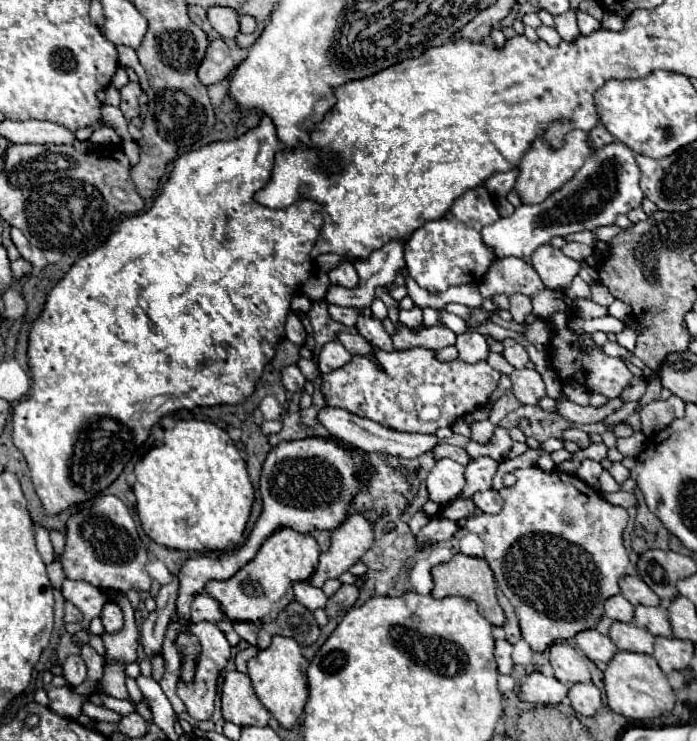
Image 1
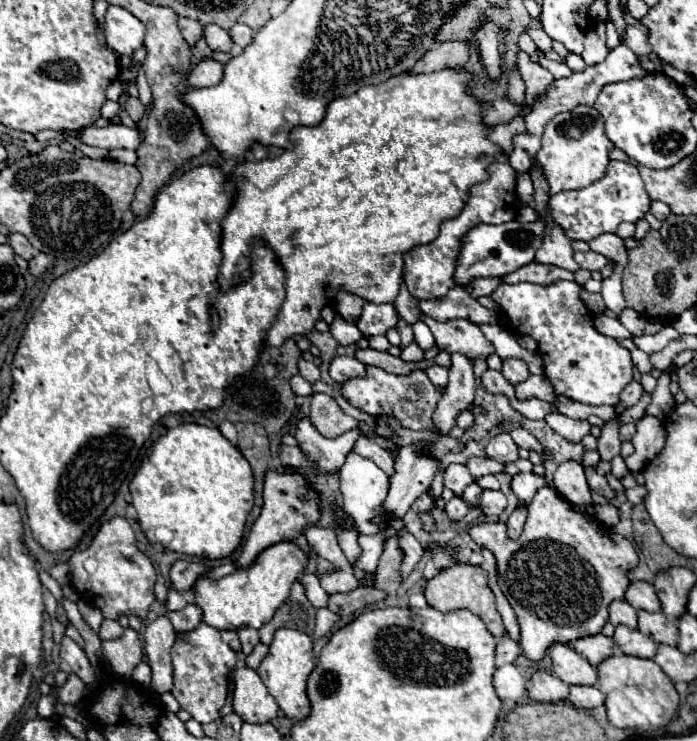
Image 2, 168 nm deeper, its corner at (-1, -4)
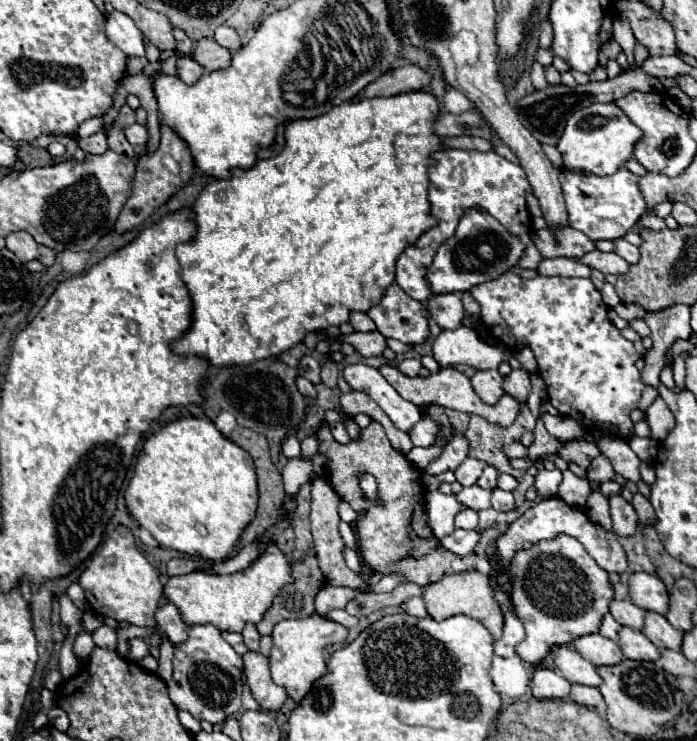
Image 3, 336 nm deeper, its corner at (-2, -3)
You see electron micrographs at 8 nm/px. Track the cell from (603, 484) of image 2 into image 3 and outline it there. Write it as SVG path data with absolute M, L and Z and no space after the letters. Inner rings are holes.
M621 495L609 499L611 505L611 519L613 519L613 533L621 537L629 537L637 531L637 513L631 503L627 503Z

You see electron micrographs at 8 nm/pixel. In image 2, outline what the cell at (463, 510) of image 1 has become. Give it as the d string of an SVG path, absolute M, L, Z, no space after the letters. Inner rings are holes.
M470 484L470 486L466 488L464 500L470 504L470 508L478 508L478 506L480 506L480 504L478 504L480 496L482 496L482 488L480 488L478 484Z

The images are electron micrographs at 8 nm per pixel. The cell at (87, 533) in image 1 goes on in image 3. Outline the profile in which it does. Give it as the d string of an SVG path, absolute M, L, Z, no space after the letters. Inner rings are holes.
M117 527L99 547L99 551L91 555L85 571L81 573L79 585L83 587L85 599L95 613L103 617L111 617L115 621L127 621L137 627L155 625L153 615L159 607L163 585L153 565L137 549L133 533L127 527Z

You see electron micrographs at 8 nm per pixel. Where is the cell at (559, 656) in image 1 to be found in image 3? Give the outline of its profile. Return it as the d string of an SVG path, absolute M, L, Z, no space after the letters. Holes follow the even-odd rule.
M561 645L561 647L553 647L551 657L555 661L555 669L571 683L583 683L589 687L599 687L601 685L601 677L597 675L597 667L593 663L589 663L587 659L583 659L573 647Z

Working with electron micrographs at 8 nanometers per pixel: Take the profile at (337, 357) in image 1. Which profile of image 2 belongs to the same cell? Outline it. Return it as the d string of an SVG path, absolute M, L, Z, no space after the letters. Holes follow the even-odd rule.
M334 356L332 362L330 362L328 372L338 384L342 384L352 376L362 376L364 364L358 362L356 358L350 358L350 356Z

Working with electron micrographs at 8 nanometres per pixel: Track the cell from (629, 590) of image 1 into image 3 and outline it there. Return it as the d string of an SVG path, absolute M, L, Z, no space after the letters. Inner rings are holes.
M633 573L629 577L629 597L641 609L661 615L669 611L669 593L665 583L657 575Z

